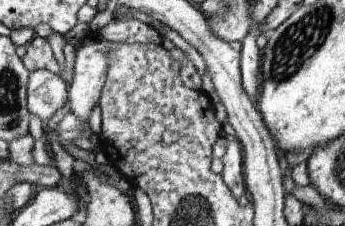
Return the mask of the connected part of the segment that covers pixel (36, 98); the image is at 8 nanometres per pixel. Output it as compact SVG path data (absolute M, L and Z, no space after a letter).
M50 70L29 72L27 104L32 116L38 116L46 124L66 102L67 86L60 74Z

